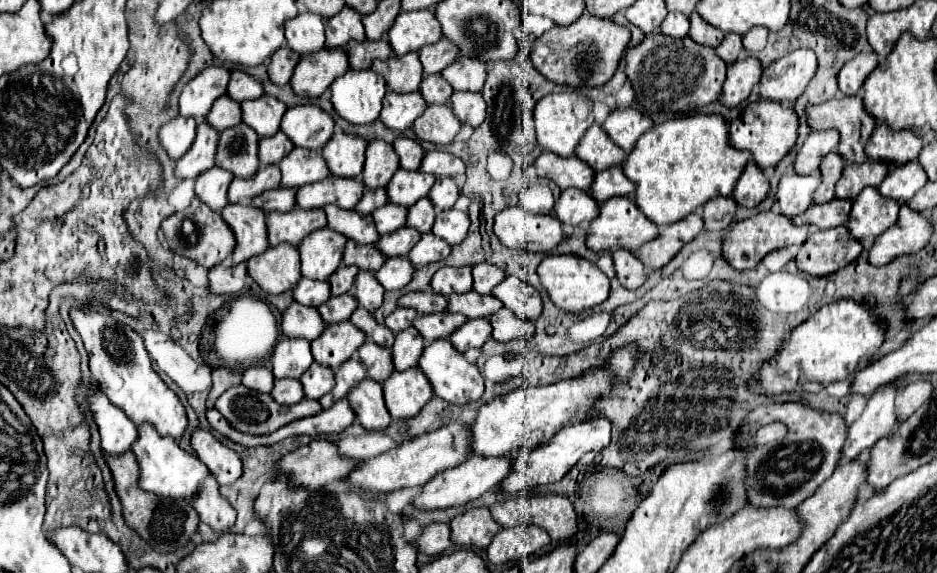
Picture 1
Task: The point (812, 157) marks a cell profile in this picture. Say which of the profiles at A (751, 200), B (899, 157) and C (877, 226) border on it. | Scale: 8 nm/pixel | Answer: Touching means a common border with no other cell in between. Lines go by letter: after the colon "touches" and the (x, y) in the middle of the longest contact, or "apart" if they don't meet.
A: apart
B: apart
C: apart

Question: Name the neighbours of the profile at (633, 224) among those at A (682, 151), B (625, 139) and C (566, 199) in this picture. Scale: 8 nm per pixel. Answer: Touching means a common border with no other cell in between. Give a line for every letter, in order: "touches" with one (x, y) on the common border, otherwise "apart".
A: touches (644, 213)
B: apart
C: touches (597, 214)

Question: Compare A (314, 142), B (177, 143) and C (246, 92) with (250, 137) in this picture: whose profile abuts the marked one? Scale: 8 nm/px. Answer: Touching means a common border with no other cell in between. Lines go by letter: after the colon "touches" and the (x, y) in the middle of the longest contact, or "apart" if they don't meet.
A: apart
B: apart
C: apart

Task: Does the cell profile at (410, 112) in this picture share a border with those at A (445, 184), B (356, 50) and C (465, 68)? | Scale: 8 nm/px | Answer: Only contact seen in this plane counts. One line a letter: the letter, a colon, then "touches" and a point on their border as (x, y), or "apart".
A: apart
B: apart
C: apart

